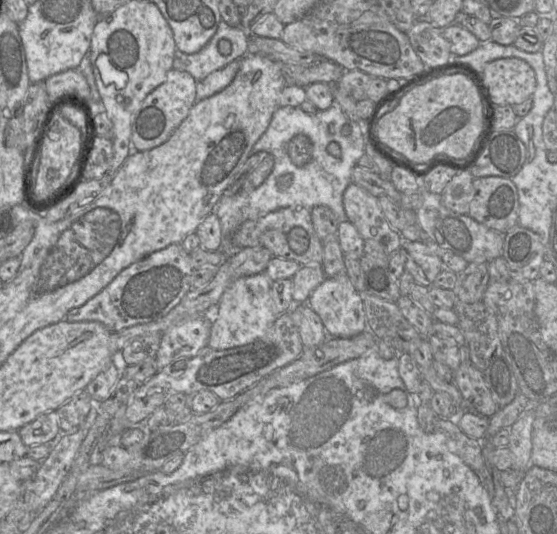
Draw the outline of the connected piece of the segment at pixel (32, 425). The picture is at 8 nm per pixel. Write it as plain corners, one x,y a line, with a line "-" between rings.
48,411
22,426
17,432
27,447
50,443
61,433
59,416
56,411

